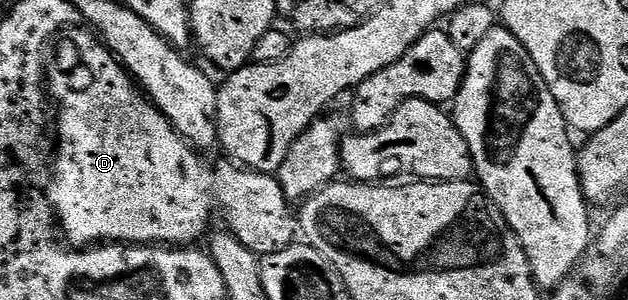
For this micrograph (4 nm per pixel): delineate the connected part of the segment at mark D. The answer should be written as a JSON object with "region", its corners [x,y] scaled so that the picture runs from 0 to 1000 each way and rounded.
{"region":[[[115,97],[110,100],[107,110],[97,113],[94,127],[88,133],[89,143],[89,173],[81,173],[80,197],[83,197],[89,210],[96,210],[91,217],[89,227],[81,227],[80,237],[80,317],[89,327],[89,343],[96,353],[96,373],[89,383],[89,610],[96,620],[96,637],[102,653],[97,657],[91,677],[86,677],[86,703],[88,713],[92,720],[92,743],[94,753],[99,760],[102,753],[102,770],[108,780],[107,807],[115,817],[146,817],[151,813],[154,803],[170,803],[174,813],[178,817],[266,817],[275,830],[293,830],[298,827],[301,817],[312,817],[318,793],[325,783],[325,767],[331,757],[331,740],[338,730],[338,713],[342,710],[344,700],[352,690],[357,700],[357,730],[363,740],[361,767],[368,773],[368,780],[376,787],[376,800],[379,800],[385,817],[392,823],[392,830],[406,843],[406,850],[412,850],[416,857],[424,850],[433,850],[438,837],[454,837],[455,827],[467,820],[468,797],[465,797],[465,770],[468,783],[468,703],[467,693],[462,687],[459,663],[454,660],[452,647],[449,643],[449,630],[446,627],[446,603],[444,593],[438,580],[433,577],[422,577],[417,570],[396,570],[393,563],[384,563],[381,553],[371,550],[368,540],[363,543],[350,543],[344,557],[344,570],[341,560],[336,557],[334,547],[330,543],[326,520],[320,513],[320,507],[314,503],[311,490],[306,487],[304,477],[298,477],[295,463],[291,463],[283,440],[271,417],[271,403],[268,393],[260,383],[252,360],[244,350],[242,333],[234,327],[225,300],[221,287],[213,273],[209,250],[204,247],[202,237],[197,233],[196,223],[191,217],[191,200],[185,193],[183,183],[178,180],[177,170],[172,167],[170,157],[166,153],[164,143],[159,140],[158,127],[145,100],[132,97],[134,103],[121,103],[127,97]]]}

